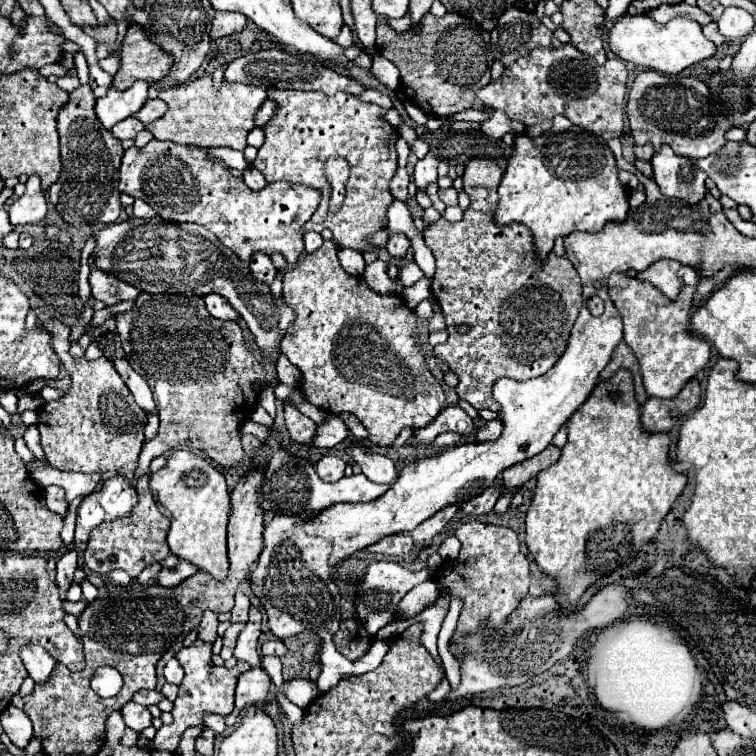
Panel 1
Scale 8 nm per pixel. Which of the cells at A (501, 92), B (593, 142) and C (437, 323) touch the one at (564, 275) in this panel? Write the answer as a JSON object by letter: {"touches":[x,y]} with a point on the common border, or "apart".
{"A":"apart","B":{"touches":[516,223]},"C":{"touches":[445,320]}}

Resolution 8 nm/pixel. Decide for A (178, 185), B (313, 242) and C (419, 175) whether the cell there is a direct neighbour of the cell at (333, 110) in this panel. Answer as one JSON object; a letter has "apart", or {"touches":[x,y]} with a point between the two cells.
{"A":{"touches":[302,185]},"B":{"touches":[312,231]},"C":"apart"}

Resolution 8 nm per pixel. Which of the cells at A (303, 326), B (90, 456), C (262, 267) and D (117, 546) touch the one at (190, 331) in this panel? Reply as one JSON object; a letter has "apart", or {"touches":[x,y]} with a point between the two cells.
{"A":"apart","B":{"touches":[136,466]},"C":"apart","D":{"touches":[121,517]}}

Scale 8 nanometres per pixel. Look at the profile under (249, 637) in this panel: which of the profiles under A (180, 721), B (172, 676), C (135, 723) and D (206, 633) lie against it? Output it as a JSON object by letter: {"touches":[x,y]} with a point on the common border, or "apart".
{"A":{"touches":[245,661]},"B":"apart","C":"apart","D":"apart"}

